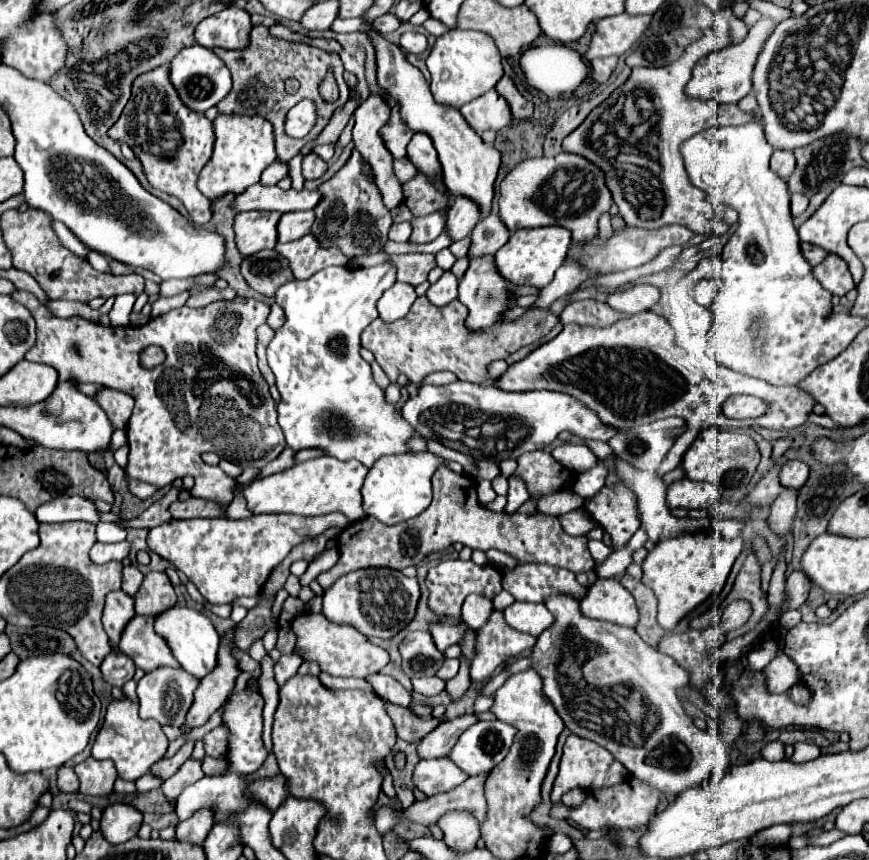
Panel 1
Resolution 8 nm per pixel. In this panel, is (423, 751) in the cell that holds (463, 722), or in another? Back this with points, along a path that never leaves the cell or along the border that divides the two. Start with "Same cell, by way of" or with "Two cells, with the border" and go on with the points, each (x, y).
Same cell, by way of (438, 732)

